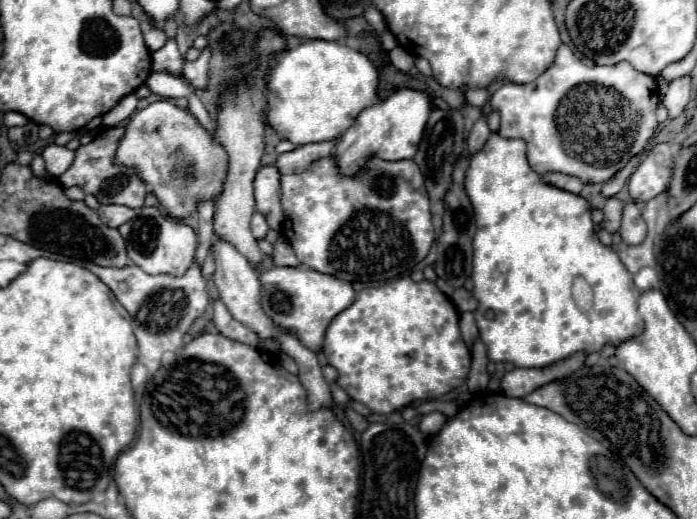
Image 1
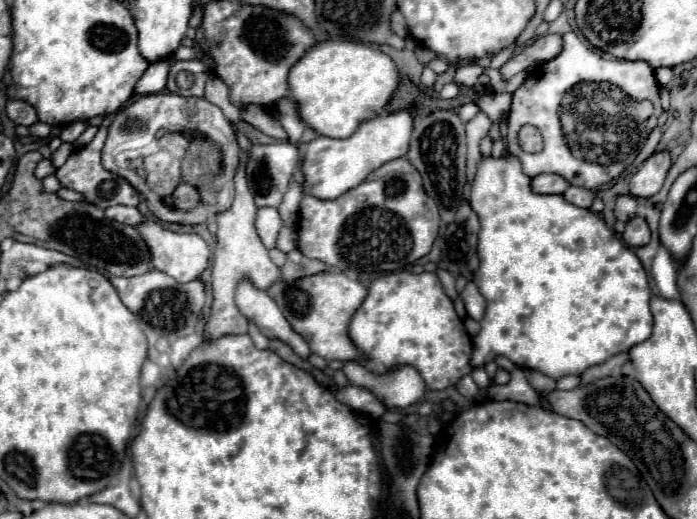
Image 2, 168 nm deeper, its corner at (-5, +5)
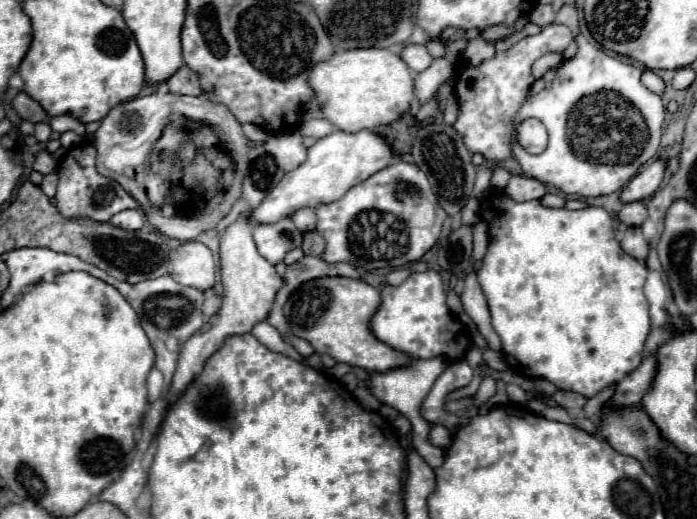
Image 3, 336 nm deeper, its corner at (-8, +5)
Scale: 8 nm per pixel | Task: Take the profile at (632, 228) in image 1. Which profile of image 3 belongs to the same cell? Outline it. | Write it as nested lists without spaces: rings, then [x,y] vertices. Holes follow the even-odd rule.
[[[630,227],[630,229],[624,233],[620,245],[622,245],[622,249],[624,249],[630,257],[634,257],[634,259],[644,261],[644,259],[648,257],[648,243],[646,243],[640,227],[636,227],[636,229]]]

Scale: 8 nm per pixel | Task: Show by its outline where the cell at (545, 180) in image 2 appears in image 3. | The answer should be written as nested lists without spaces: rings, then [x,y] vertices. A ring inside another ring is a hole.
[[[512,175],[504,193],[512,199],[512,201],[534,201],[534,199],[540,199],[542,195],[546,195],[546,185],[536,181],[536,179],[530,179],[530,177],[520,177],[520,175]]]

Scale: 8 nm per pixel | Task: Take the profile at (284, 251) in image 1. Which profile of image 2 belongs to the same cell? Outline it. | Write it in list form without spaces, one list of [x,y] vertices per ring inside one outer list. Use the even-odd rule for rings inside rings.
[[[293,249],[287,253],[287,261],[281,269],[281,277],[283,277],[283,281],[295,281],[295,279],[307,277],[313,273],[321,273],[327,269],[329,267],[325,263],[315,261],[315,259],[307,259],[299,249]]]

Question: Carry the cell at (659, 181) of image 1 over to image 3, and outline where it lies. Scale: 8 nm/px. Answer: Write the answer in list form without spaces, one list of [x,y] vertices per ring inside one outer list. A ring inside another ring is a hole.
[[[654,161],[646,169],[642,169],[622,189],[620,201],[622,203],[632,203],[632,201],[640,201],[640,199],[652,197],[656,193],[656,189],[660,187],[662,179],[664,179],[664,167],[666,167],[664,161]]]

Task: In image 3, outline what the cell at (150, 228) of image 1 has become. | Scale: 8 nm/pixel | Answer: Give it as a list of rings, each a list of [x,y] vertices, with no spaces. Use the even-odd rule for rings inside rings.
[[[186,241],[172,253],[172,279],[180,285],[196,287],[200,291],[212,289],[216,285],[218,265],[212,251],[198,243]]]

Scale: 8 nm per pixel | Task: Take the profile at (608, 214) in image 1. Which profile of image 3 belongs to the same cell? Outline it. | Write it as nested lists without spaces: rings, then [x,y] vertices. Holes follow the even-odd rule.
[[[634,201],[634,203],[628,203],[622,207],[620,211],[620,221],[626,223],[628,227],[640,227],[646,217],[648,217],[648,211],[646,211],[646,205],[642,201]]]

